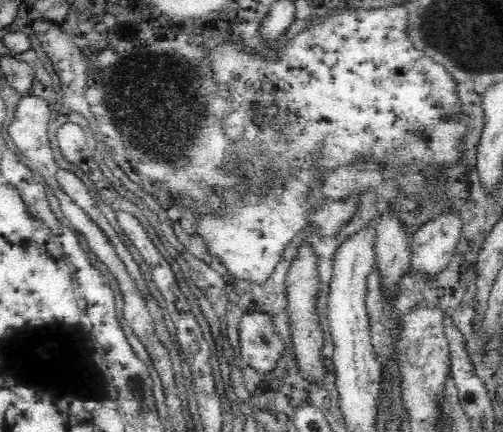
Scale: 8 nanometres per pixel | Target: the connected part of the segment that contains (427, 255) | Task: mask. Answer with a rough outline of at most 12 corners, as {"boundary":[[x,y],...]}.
{"boundary":[[454,210],[411,237],[410,267],[431,280],[451,261],[462,229]]}

